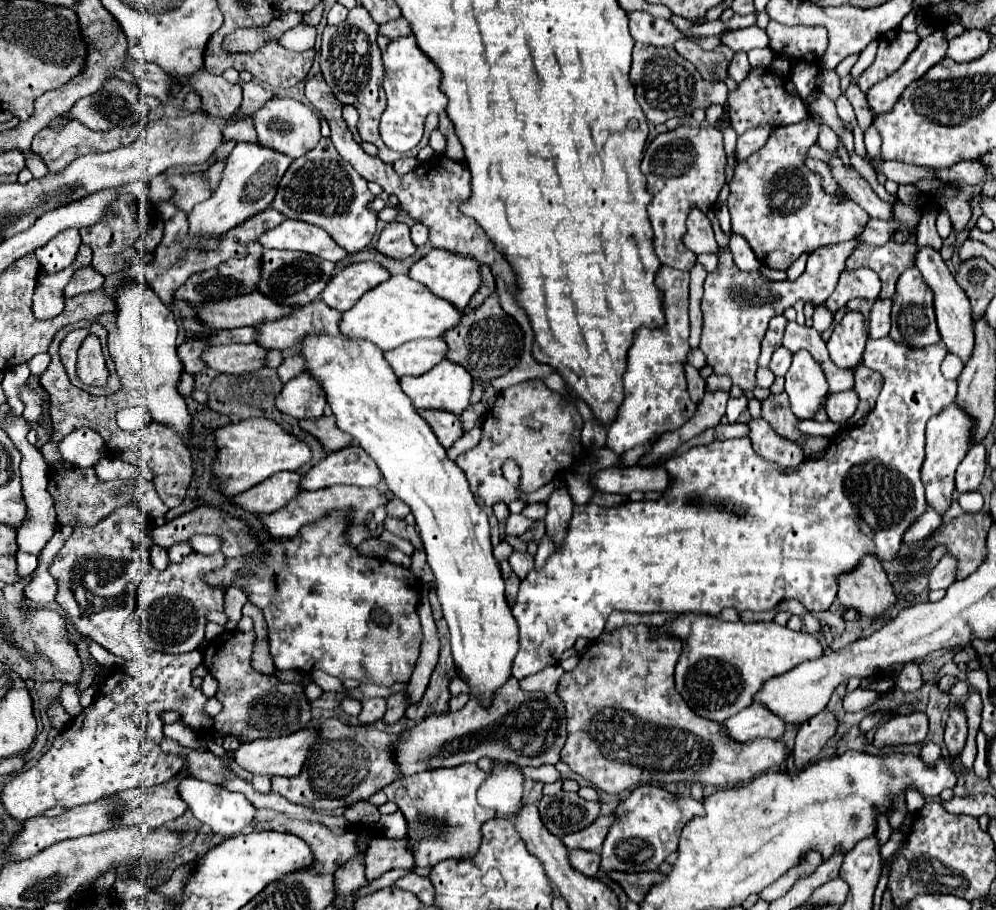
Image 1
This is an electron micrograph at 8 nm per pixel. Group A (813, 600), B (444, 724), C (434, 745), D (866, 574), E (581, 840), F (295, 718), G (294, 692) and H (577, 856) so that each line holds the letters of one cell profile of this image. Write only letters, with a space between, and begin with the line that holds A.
A
B C
D
E
F G
H

